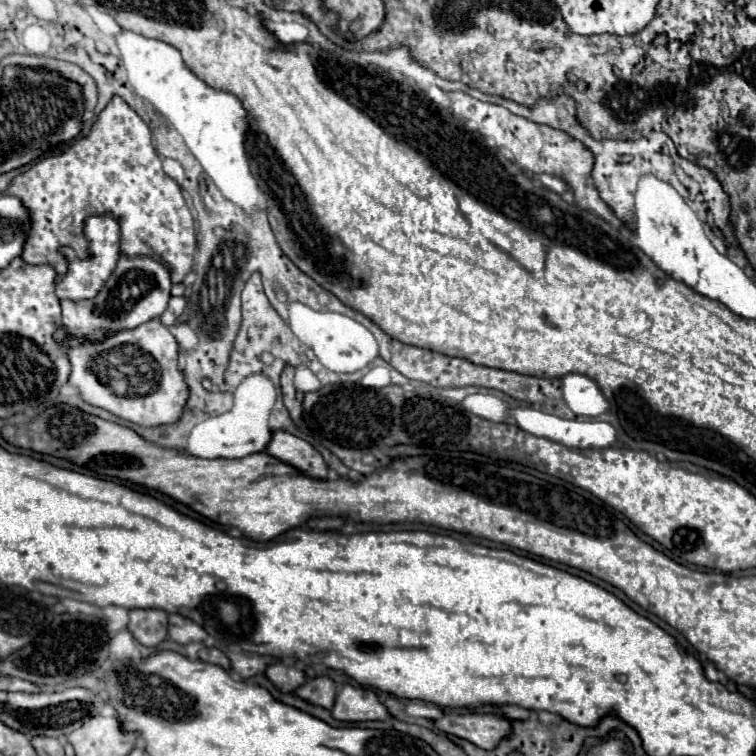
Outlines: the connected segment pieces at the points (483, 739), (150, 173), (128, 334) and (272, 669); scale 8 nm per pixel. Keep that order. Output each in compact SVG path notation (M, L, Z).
M446 713L434 723L440 731L466 739L486 751L496 749L498 743L512 733L512 721L500 713Z
M112 97L108 107L98 115L98 121L92 125L86 137L76 139L70 149L62 155L42 159L24 175L18 175L6 191L8 195L20 197L32 217L32 229L26 239L22 259L30 265L52 265L58 271L58 281L64 277L66 261L60 257L58 249L62 245L72 245L80 257L86 257L86 241L82 235L82 221L86 215L96 215L112 211L118 217L122 233L122 255L148 255L152 259L168 265L172 273L172 283L180 283L184 275L192 271L194 253L196 253L196 225L190 213L188 203L184 201L180 185L162 171L162 159L152 147L152 133L142 117L120 97Z
M152 319L134 329L106 333L104 341L68 335L64 347L72 363L68 383L78 389L86 403L142 427L172 425L182 417L190 389L184 373L178 369L178 343L160 319Z
M274 663L266 669L266 677L284 693L292 693L296 691L304 681L304 671L296 669L296 667L288 667L284 663Z

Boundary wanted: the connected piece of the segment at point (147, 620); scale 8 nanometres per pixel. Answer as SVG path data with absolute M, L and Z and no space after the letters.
M130 609L130 633L146 647L156 647L166 639L168 615L162 609Z

